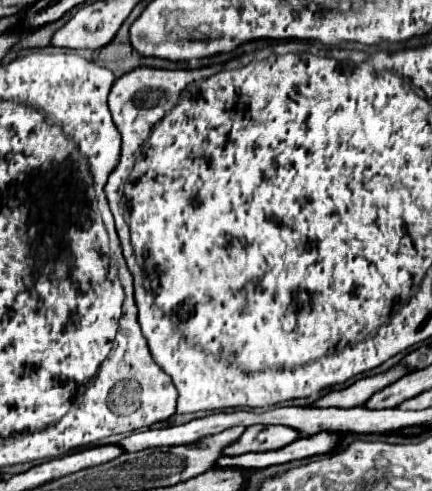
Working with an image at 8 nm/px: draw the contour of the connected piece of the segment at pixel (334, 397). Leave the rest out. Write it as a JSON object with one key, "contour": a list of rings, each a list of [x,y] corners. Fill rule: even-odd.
{"contour":[[[395,365],[387,373],[373,375],[373,377],[363,377],[363,379],[355,381],[353,385],[349,385],[345,389],[337,389],[337,391],[327,393],[315,405],[319,405],[319,407],[355,407],[355,405],[365,405],[367,399],[373,393],[377,393],[379,389],[395,383],[405,373],[409,373],[409,369],[405,369],[401,365]]]}

